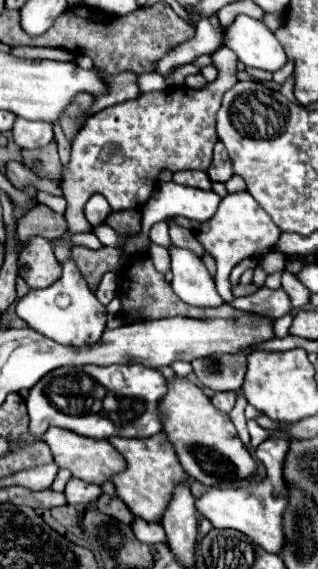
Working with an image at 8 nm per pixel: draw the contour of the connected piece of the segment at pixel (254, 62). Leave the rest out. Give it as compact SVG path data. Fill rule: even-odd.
M238 16L228 28L228 48L234 50L244 66L278 72L286 64L280 42L268 28L254 18Z

